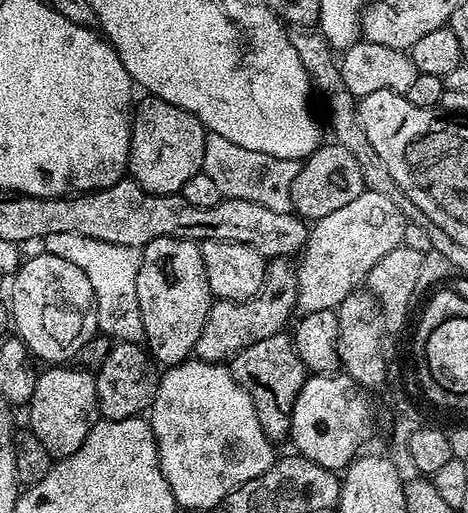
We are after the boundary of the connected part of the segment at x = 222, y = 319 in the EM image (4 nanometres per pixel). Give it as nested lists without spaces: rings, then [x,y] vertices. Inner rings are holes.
[[[271,258],[266,265],[264,287],[258,296],[251,297],[248,301],[213,300],[206,315],[206,327],[202,327],[202,335],[198,335],[195,356],[202,361],[228,363],[246,351],[246,347],[254,347],[254,343],[270,339],[270,335],[285,332],[284,324],[288,320],[291,322],[292,313],[297,312],[296,271],[297,266],[289,258]]]

